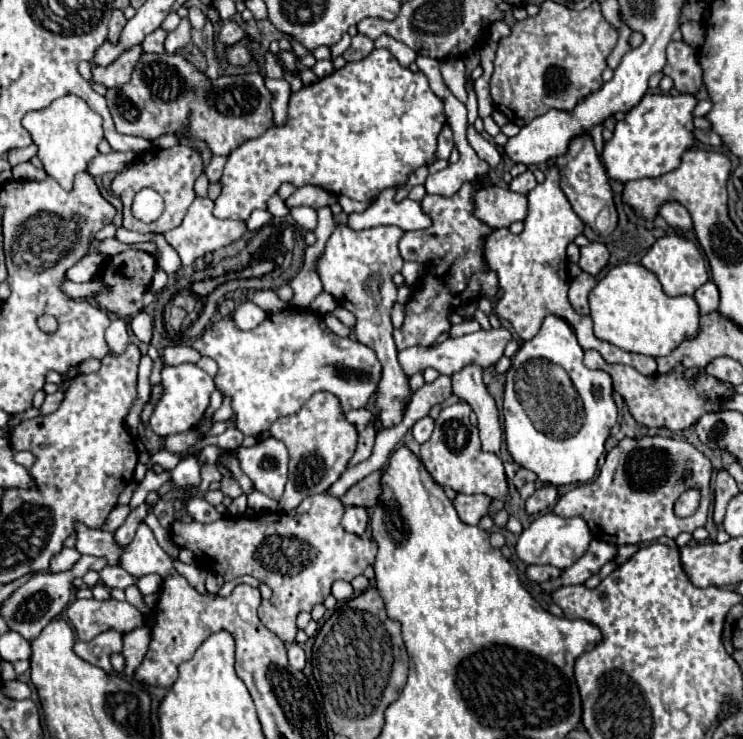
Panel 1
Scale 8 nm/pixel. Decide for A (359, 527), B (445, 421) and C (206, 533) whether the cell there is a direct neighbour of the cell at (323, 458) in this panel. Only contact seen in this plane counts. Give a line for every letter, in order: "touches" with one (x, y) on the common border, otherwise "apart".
A: apart
B: apart
C: touches (308, 496)

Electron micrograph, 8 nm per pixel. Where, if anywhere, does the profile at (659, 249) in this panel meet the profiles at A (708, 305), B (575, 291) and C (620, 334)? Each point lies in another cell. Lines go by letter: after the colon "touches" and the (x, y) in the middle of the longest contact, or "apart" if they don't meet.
A: touches (700, 286)
B: apart
C: touches (661, 285)

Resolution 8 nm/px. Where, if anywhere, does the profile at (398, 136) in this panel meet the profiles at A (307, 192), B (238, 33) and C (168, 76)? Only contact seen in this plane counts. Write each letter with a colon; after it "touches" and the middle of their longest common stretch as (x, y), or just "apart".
A: touches (320, 187)
B: apart
C: touches (249, 140)

